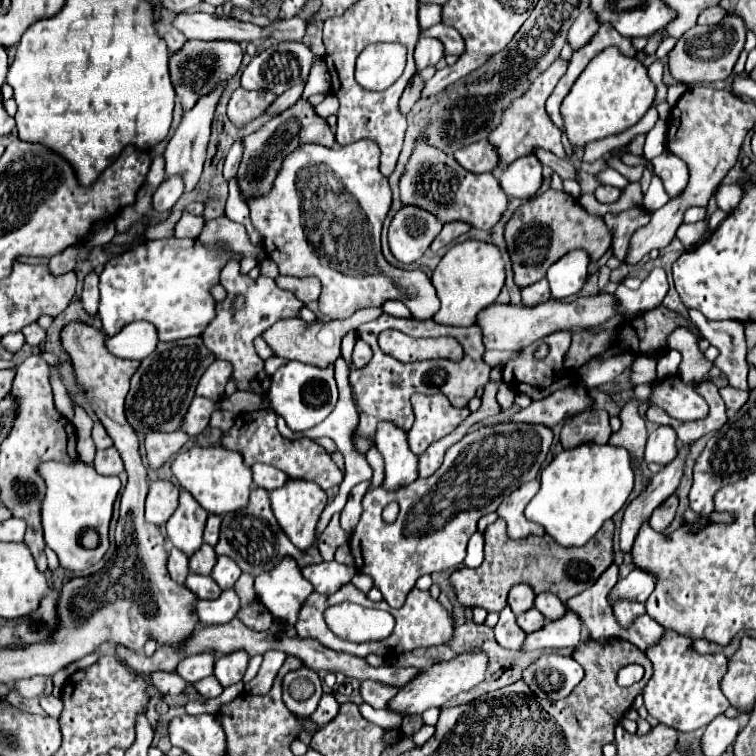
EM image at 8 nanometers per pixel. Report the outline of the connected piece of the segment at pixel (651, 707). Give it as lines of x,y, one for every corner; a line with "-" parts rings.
667,631
657,645
645,651
653,663
653,679
643,689
645,707
659,723
679,731
705,727
729,707
727,697
719,689
719,681
727,671
725,655
699,655
691,649
691,643
693,639

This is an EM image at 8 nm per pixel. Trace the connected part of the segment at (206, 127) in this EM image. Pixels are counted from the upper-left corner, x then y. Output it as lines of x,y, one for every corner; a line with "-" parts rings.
223,85
217,87
213,93
201,97
197,101
197,105
183,115
181,125
177,127
175,135
171,137
171,141
167,143
167,149
163,153
163,159
165,159
165,179
173,177
173,175
181,175
183,183
185,183
185,191
193,191
195,189
195,185
199,181
199,175
203,171
203,161
205,161
205,149
207,149
209,133
211,133
213,111
215,111
215,105
217,105
217,101
221,97
221,91
223,91

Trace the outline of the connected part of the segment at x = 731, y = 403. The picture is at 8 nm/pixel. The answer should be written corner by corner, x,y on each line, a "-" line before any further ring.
729,385
727,387
721,387
719,389
719,395
723,397
725,405
727,405
727,411
739,411
743,407
743,403
747,401
747,391
739,391
739,389
731,389

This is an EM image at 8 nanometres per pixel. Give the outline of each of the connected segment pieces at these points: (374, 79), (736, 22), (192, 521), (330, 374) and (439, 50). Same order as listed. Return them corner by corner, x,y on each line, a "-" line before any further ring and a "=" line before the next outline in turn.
367,45
367,49
363,49
363,53
357,57
355,79
365,89
383,91
401,77
405,57
407,49
403,49
403,45
=
727,15
719,27
707,27
697,25
683,33
683,37
677,41
677,45
667,55
669,73
679,83
713,83
721,81
731,75
733,65
739,57
739,51
745,43
745,25
737,15
=
187,491
179,495
179,507
167,521
167,537
173,547
187,555
193,555
203,545
203,527
207,521
207,511
191,497
=
289,361
273,373
269,399
271,399
271,409
285,419
289,429
293,431
311,429
319,425
335,409
335,403
337,403
335,367
327,365
327,369
319,369
317,365
=
419,37
415,47
415,63
417,69
425,69
429,65
437,65
439,59
443,59
443,43
435,41
433,37

